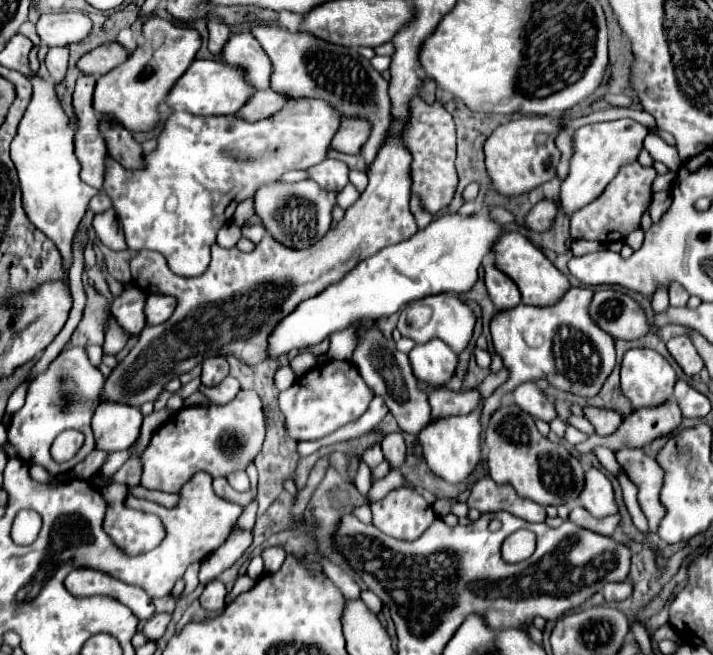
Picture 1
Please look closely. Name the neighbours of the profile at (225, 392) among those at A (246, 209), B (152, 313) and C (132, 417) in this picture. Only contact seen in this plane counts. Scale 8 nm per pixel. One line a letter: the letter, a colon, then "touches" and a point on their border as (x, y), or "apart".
A: apart
B: apart
C: apart

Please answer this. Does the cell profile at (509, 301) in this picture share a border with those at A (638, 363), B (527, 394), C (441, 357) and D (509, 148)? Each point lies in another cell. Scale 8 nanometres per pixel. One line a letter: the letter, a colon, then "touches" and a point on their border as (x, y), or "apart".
A: apart
B: apart
C: apart
D: apart

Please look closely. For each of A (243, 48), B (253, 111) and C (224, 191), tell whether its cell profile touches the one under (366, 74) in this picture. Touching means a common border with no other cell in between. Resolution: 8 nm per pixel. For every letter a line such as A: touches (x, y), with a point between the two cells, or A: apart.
A: touches (265, 53)
B: touches (280, 93)
C: touches (323, 99)

